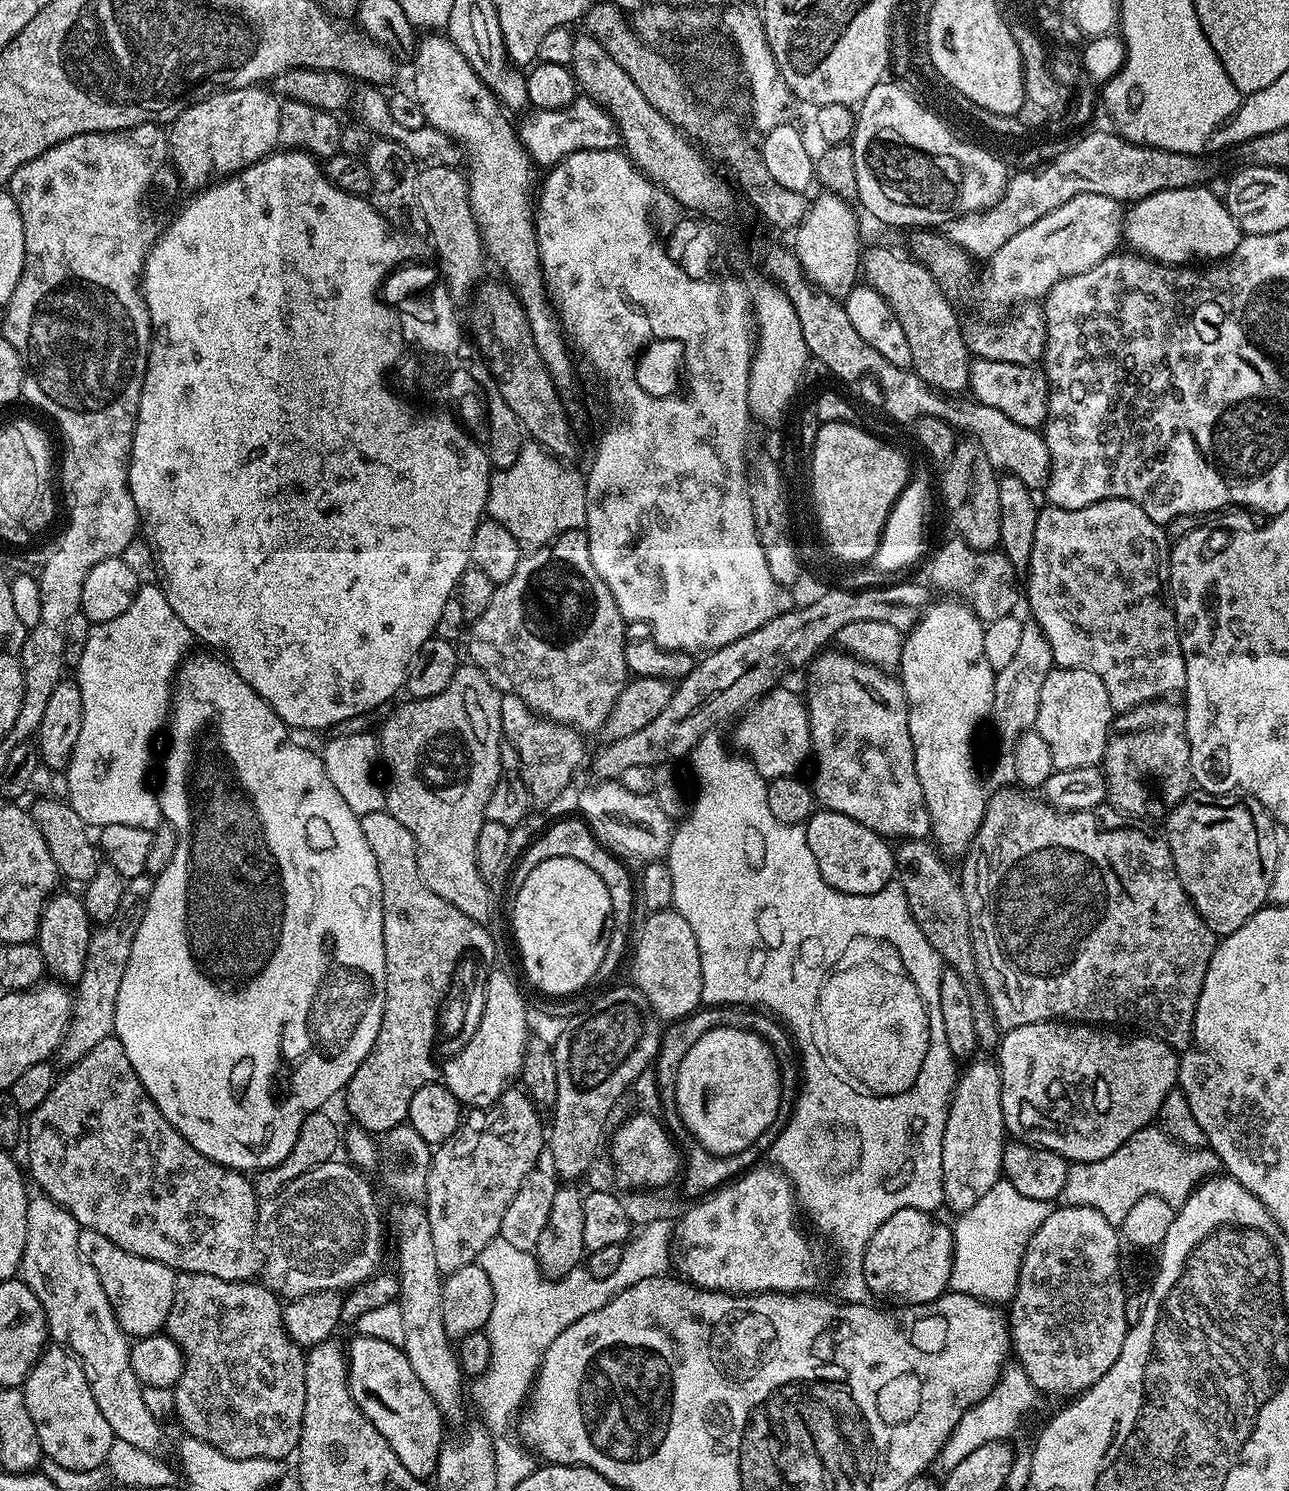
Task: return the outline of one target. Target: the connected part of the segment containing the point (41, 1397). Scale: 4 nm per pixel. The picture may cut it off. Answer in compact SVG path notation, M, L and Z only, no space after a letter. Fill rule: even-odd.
M59 1346L45 1347L32 1367L32 1373L25 1378L22 1391L26 1410L30 1410L30 1418L34 1418L34 1430L38 1430L40 1451L47 1459L49 1456L52 1464L75 1472L93 1472L107 1461L114 1439L110 1422L106 1422L102 1410L98 1410L98 1402L94 1402L94 1394L90 1394L90 1382L86 1382L84 1367L68 1349Z

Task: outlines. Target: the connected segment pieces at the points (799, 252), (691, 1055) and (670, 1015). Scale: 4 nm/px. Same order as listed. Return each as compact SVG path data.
M824 192L817 200L811 201L808 213L804 215L804 219L800 221L794 232L796 235L794 251L805 276L812 281L815 287L822 289L827 296L846 297L858 284L858 269L862 264L862 247L860 248L860 224L856 221L855 214L852 213L852 207L849 201L838 198L832 192Z
M715 1028L686 1053L682 1066L678 1066L676 1083L676 1107L680 1120L685 1124L687 1135L716 1156L733 1156L746 1150L763 1131L776 1124L780 1106L780 1067L771 1046L758 1034L737 1028Z
M675 910L648 914L641 928L641 936L634 940L634 948L635 945L631 983L646 997L648 1007L657 1017L661 1021L671 1022L697 1011L702 1004L702 958L698 950L698 938L694 938L694 930L690 930L690 922L686 922L686 918L682 918L682 914Z

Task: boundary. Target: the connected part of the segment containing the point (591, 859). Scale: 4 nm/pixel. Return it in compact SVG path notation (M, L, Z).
M583 819L577 820L560 820L557 824L552 824L524 853L520 856L520 861L511 869L513 885L519 886L522 882L526 882L526 878L530 878L530 870L534 870L534 866L538 866L542 862L546 862L550 858L574 858L578 862L582 862L582 866L590 866L590 870L594 870L594 874L598 874L598 878L602 878L602 882L606 882L606 890L610 894L610 906L612 907L612 915L610 917L611 929L610 935L606 940L604 957L598 966L595 979L597 981L604 980L607 976L612 976L616 972L616 967L620 964L620 959L624 956L624 947L630 944L630 929L632 927L632 911L634 903L634 876L624 869L624 864L617 853L607 849L600 843L597 833L591 832L589 825Z

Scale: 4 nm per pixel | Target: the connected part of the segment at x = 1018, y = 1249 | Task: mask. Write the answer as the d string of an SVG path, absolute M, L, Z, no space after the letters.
M1000 1179L970 1210L955 1217L952 1230L951 1291L985 1302L1008 1302L1016 1295L1020 1263L1030 1238L1050 1218L1053 1205L1047 1200L1018 1194L1006 1179Z

